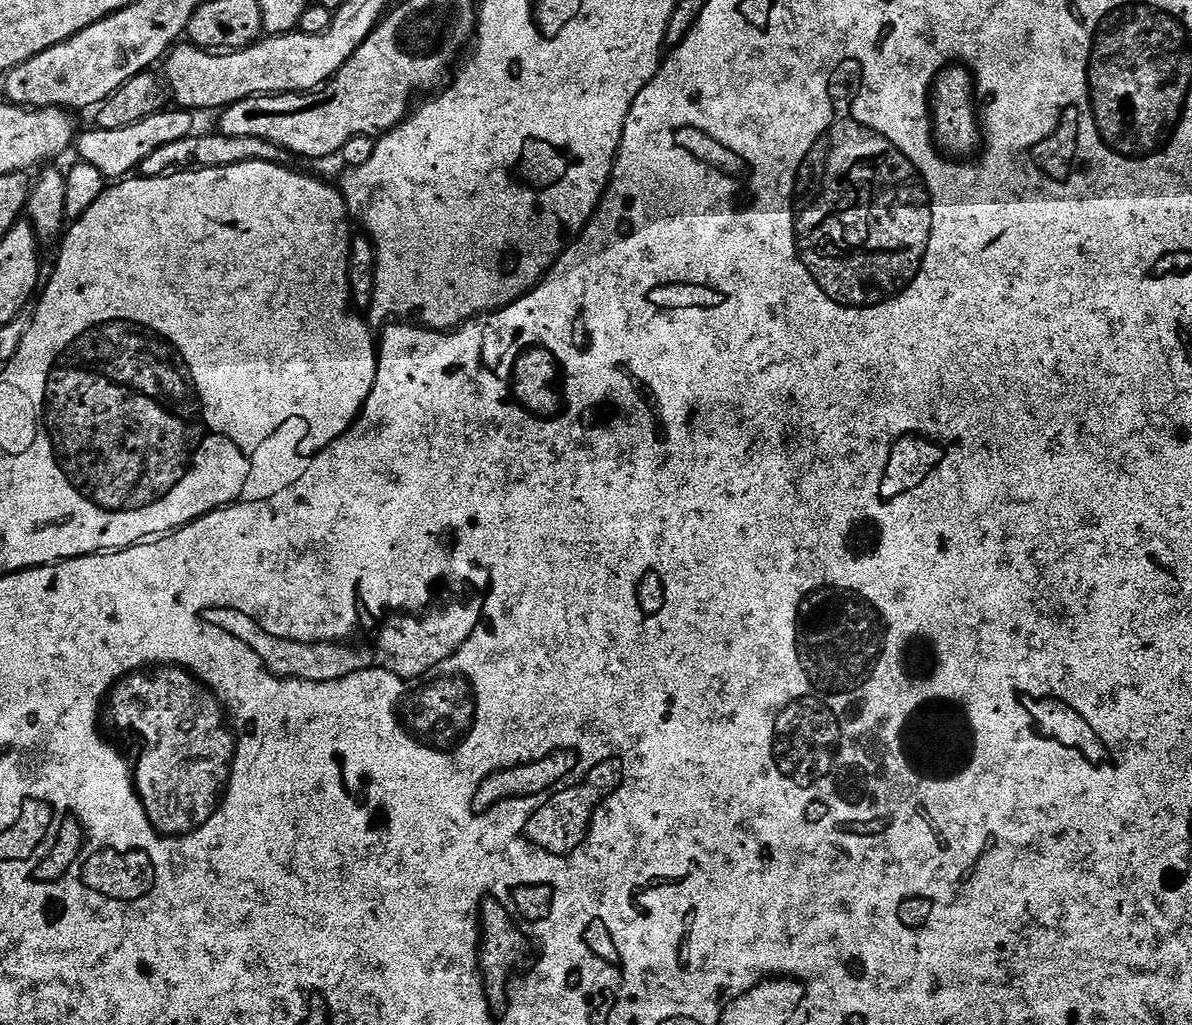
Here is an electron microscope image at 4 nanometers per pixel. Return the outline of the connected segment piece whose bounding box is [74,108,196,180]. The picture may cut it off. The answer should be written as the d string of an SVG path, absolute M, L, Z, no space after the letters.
M167 108L161 112L156 112L153 115L148 115L141 122L127 124L126 127L118 130L106 130L105 128L90 128L84 132L81 131L74 142L74 150L77 151L77 156L83 163L94 166L103 174L105 179L120 180L128 175L131 175L150 154L154 154L155 150L161 149L162 146L169 145L170 142L181 141L195 133L194 118L195 116L189 109Z

